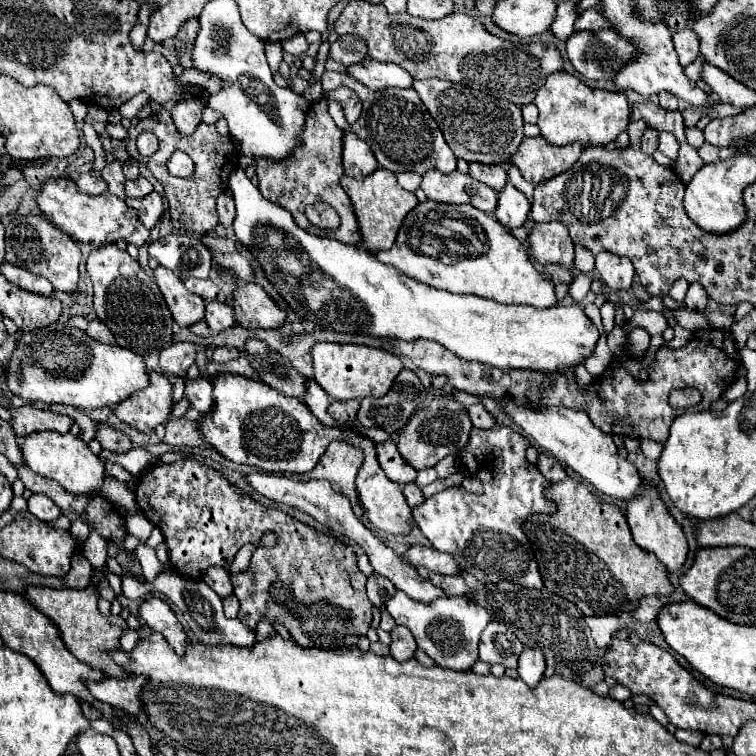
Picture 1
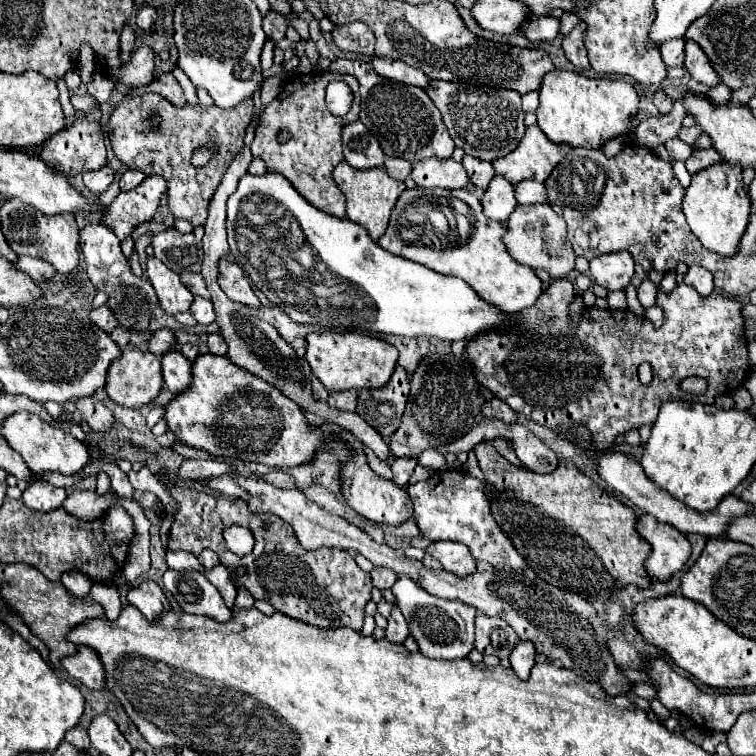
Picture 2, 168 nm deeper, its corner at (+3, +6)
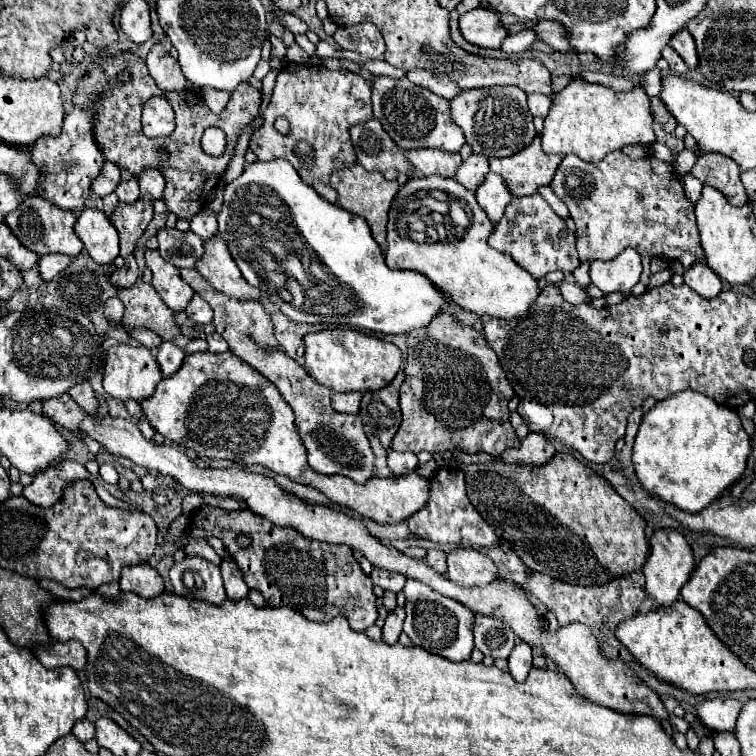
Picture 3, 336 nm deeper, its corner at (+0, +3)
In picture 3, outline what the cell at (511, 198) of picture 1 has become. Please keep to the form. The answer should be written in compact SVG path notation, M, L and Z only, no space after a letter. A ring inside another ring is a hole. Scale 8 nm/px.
M490 172L488 178L484 180L484 186L478 186L476 200L478 200L480 208L488 214L488 218L496 224L504 216L506 206L512 202L512 194L510 194L504 178Z

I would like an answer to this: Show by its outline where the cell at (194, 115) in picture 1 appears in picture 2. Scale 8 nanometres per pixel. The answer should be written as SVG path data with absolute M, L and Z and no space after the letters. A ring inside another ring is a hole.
M157 73L155 79L153 79L149 85L136 87L129 91L126 96L141 96L149 91L159 93L159 95L165 95L165 99L169 99L169 101L171 101L173 105L177 105L177 107L183 107L183 105L185 105L183 91L181 91L177 79L173 77L173 73Z

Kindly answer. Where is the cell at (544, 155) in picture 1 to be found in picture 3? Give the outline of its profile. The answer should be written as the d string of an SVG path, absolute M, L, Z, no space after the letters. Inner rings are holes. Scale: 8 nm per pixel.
M536 136L530 146L526 146L524 150L520 150L510 158L490 158L490 170L494 174L500 174L506 180L506 186L514 196L530 196L540 186L548 186L552 182L554 172L560 166L562 158L564 158L562 154L546 154L540 146L540 136Z

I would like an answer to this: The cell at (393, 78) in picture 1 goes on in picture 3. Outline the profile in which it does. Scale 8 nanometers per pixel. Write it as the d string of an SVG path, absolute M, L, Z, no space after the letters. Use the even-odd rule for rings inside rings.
M410 70L406 72L406 78L410 82L414 82L416 86L422 86L422 88L428 88L430 92L450 100L452 96L456 96L460 92L460 88L454 84L454 82L448 82L448 76L444 74L436 74L436 72L428 72L428 70Z

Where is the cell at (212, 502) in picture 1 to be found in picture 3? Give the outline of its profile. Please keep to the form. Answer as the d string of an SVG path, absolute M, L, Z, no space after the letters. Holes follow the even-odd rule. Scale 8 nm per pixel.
M202 504L190 516L190 524L192 528L188 536L176 540L176 548L184 548L190 538L220 538L232 560L242 570L248 588L258 590L270 606L294 608L314 622L328 622L336 616L344 616L356 632L364 632L376 622L378 612L376 594L372 590L374 584L370 576L362 572L348 546L328 546L324 542L304 538L292 528L272 526L272 522L256 518L254 514L248 514L248 510L222 510L208 504ZM240 532L252 536L254 542L250 548L240 548L232 542Z

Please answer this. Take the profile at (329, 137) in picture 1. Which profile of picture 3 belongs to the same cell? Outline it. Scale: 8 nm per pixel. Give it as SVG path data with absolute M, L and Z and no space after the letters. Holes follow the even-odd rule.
M286 64L276 80L270 104L264 110L264 126L250 140L250 150L258 160L288 160L308 186L312 186L330 204L336 204L338 195L328 178L334 170L342 168L342 164L356 164L348 130L370 118L370 80L364 76L346 68L330 70L322 64ZM278 116L286 116L290 120L290 136L282 136L274 128L274 120Z

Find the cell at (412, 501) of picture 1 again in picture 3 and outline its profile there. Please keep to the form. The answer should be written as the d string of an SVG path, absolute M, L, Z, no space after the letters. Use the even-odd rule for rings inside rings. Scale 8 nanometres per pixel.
M392 448L388 450L388 468L390 468L396 476L400 476L400 474L410 474L410 472L416 470L416 466L418 466L418 456L416 456L416 454L412 454L412 452L400 454L400 452L392 450Z

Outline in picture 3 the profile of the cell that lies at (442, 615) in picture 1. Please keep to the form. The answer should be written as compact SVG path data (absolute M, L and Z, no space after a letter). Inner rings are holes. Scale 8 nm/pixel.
M416 580L406 582L404 596L406 596L404 632L416 646L454 662L470 660L470 652L474 648L474 636L472 636L474 614L466 606L462 606L452 598L436 594L434 590L428 590L428 586Z

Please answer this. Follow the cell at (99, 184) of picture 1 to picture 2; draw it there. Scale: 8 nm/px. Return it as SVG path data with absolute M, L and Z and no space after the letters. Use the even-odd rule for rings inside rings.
M107 165L101 167L99 171L89 171L89 173L83 175L85 187L95 195L101 195L113 183L113 179L115 179L115 171Z

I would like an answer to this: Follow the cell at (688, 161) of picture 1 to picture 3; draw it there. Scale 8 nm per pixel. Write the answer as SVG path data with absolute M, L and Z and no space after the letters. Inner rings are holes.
M704 152L692 168L692 174L702 182L716 190L720 190L728 202L734 206L742 206L748 202L746 190L740 180L740 166L732 162L732 158L724 158L724 154Z

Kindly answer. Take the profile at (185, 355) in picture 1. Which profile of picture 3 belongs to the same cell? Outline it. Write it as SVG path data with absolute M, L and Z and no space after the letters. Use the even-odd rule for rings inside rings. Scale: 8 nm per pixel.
M134 328L134 330L130 332L130 336L132 336L134 340L138 340L140 344L144 344L146 348L150 348L150 350L158 350L158 346L162 344L162 338L160 338L156 332L148 330L148 328Z

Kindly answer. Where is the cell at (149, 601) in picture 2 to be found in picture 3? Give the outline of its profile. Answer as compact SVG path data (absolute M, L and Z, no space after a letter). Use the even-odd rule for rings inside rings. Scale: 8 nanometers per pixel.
M138 564L138 566L128 566L122 570L120 590L134 592L144 598L156 598L164 592L164 582L150 564Z

